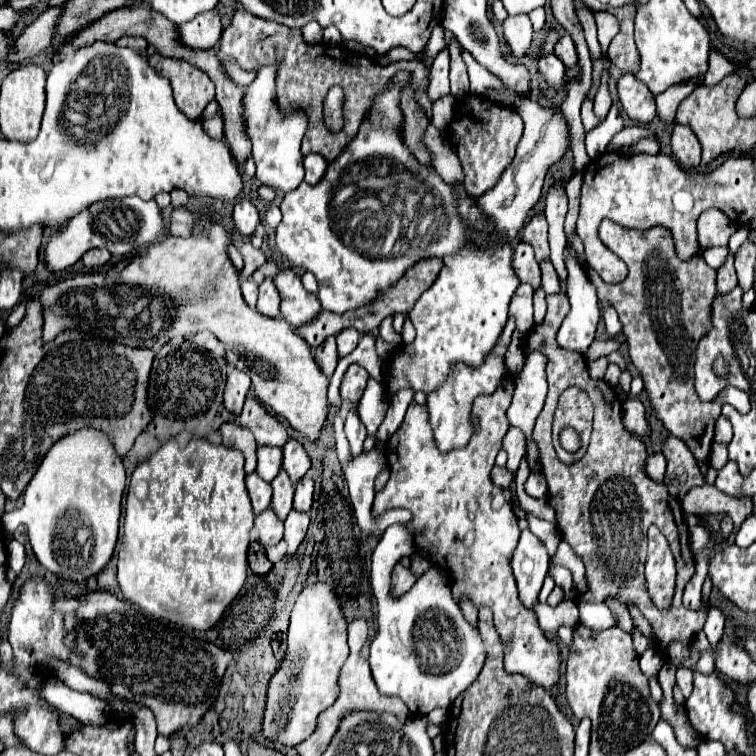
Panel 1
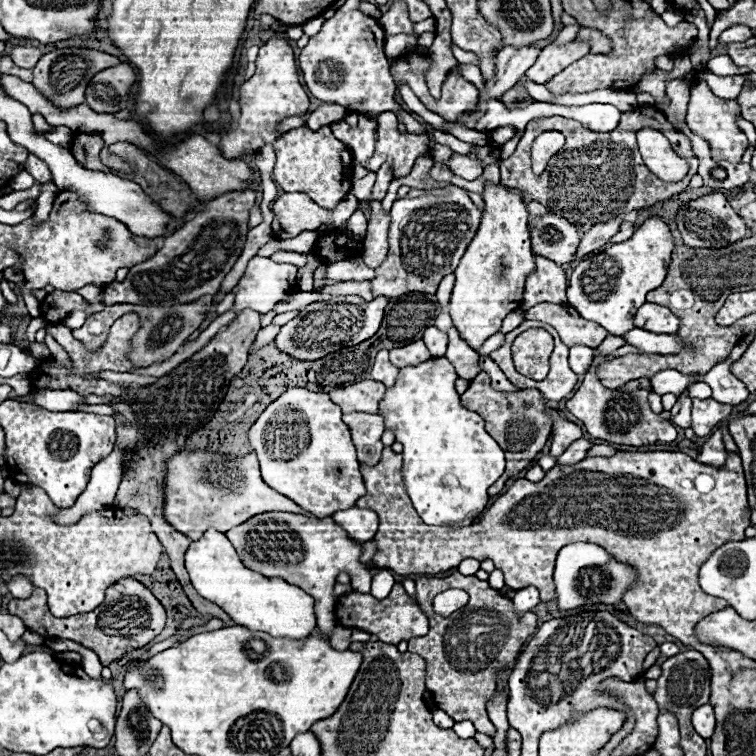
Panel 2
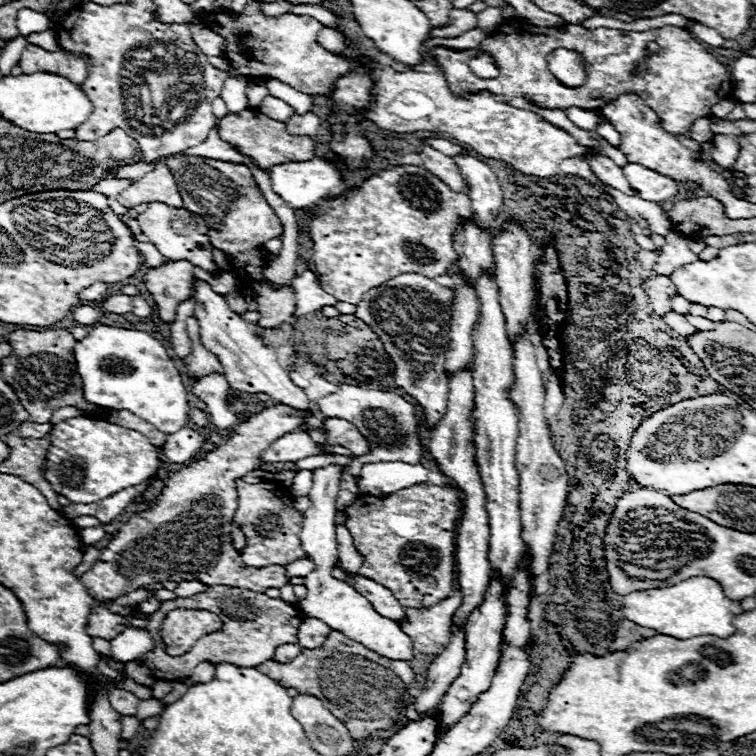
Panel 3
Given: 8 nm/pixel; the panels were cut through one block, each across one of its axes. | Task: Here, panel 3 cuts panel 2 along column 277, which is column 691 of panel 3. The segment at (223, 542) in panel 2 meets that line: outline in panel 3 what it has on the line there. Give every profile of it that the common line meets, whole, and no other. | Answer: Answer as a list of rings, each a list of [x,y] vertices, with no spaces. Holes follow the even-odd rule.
[[[704,576],[688,578],[676,586],[630,592],[622,600],[624,618],[644,628],[652,628],[658,634],[668,634],[674,638],[692,638],[692,636],[702,636],[702,634],[726,638],[736,632],[732,620],[740,612],[742,612],[740,602],[726,598],[722,592],[722,586],[716,580],[710,580]]]

